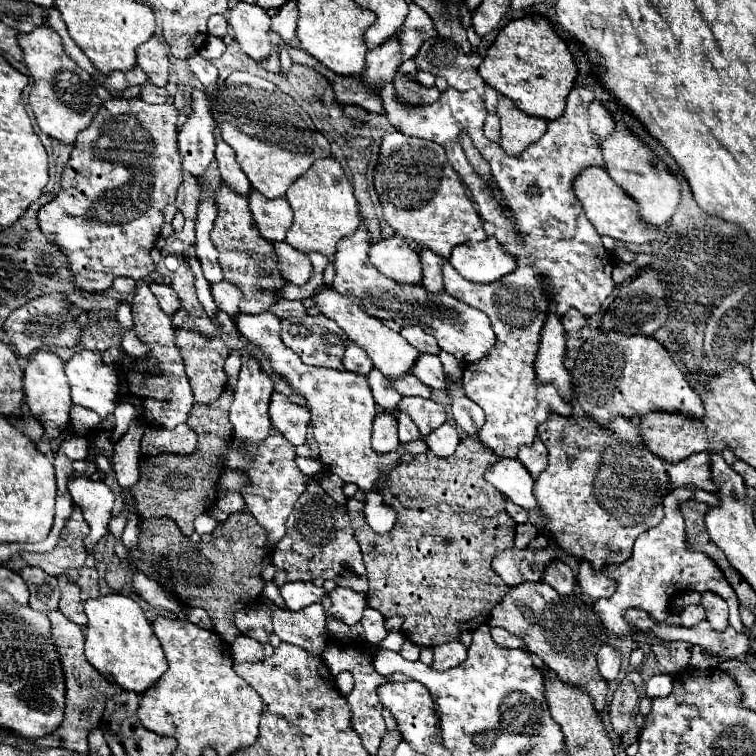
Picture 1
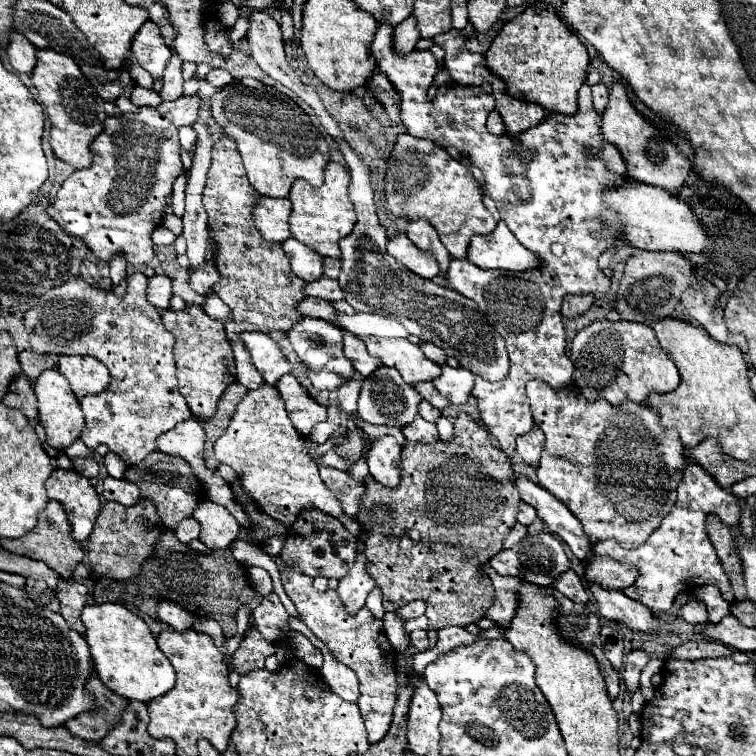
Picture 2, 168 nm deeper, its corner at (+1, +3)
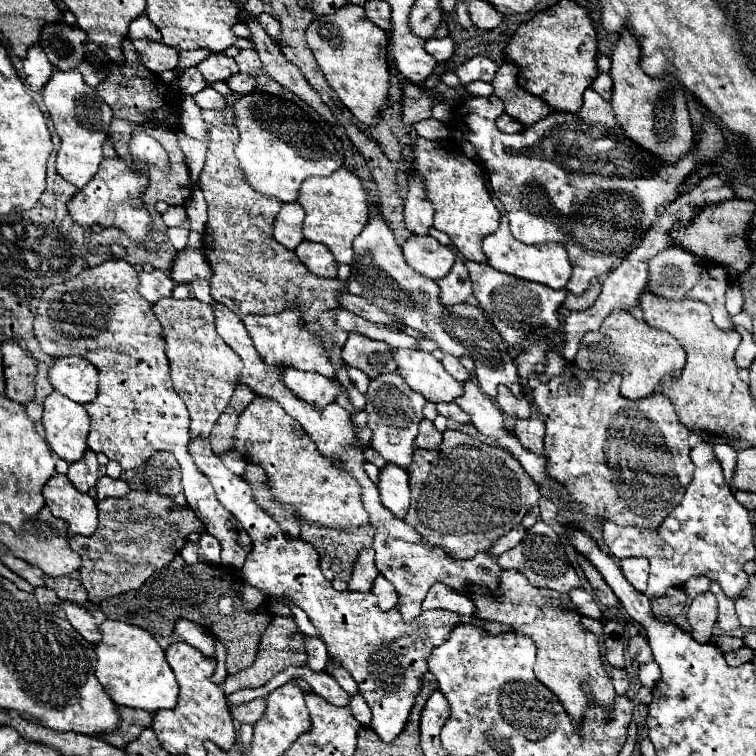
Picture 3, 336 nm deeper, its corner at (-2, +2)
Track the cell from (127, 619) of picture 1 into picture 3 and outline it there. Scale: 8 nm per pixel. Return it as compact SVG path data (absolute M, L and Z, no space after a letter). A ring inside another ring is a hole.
M105 619L101 625L101 641L95 643L97 667L95 675L103 685L105 693L125 707L145 709L155 713L159 709L173 709L177 705L177 681L165 661L165 651L153 639L151 633L139 629L137 625L127 625L125 621Z

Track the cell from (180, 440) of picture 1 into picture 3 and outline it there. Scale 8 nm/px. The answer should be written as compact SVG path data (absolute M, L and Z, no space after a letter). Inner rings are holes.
M197 437L189 439L187 451L191 453L195 465L211 481L219 503L231 511L231 515L241 523L241 527L251 537L251 553L241 569L245 581L259 589L265 597L289 597L297 607L301 607L311 623L321 633L329 657L345 667L359 685L359 693L371 707L373 719L371 729L381 741L391 743L405 727L409 711L421 687L421 679L427 673L427 657L433 647L441 645L451 629L459 623L459 615L451 611L423 611L413 623L403 623L399 611L393 607L381 611L373 593L353 593L335 591L331 581L327 581L319 569L319 553L311 543L287 537L275 521L253 501L249 485L231 473L219 457L213 455L209 439Z

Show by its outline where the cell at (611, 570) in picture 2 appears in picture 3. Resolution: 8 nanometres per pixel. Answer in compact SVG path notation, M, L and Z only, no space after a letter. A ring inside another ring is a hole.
M629 557L629 559L621 559L621 571L625 575L625 579L637 589L637 591L645 591L647 587L647 577L649 577L649 561L643 557Z

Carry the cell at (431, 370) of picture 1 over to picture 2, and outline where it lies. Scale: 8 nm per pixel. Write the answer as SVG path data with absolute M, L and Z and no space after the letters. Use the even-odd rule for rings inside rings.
M444 366L442 376L436 378L432 384L436 386L436 390L440 394L444 394L456 406L456 404L468 402L472 388L474 388L474 376L472 376L472 372L464 370L462 366L458 366L458 368Z

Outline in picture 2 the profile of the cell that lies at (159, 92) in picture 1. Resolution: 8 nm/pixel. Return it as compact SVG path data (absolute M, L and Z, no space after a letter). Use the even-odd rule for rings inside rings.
M174 52L172 58L170 58L168 68L164 70L164 86L162 86L162 92L160 92L162 100L174 101L178 96L184 94L184 92L182 92L182 84L184 84L184 80L182 80L182 64L184 64L184 62L182 62L180 56Z

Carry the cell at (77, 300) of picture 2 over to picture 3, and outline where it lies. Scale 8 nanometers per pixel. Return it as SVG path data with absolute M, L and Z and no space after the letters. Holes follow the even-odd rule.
M123 259L87 267L67 283L49 287L53 289L49 297L53 301L53 317L47 313L35 315L35 337L43 353L51 357L81 355L99 369L99 393L95 401L85 405L91 417L91 431L87 437L89 449L105 453L125 471L139 467L155 451L171 451L181 465L187 505L205 523L207 533L221 543L221 563L241 569L251 551L251 539L239 529L235 517L219 505L211 483L187 453L189 411L175 393L169 377L163 327L137 287L137 271Z

